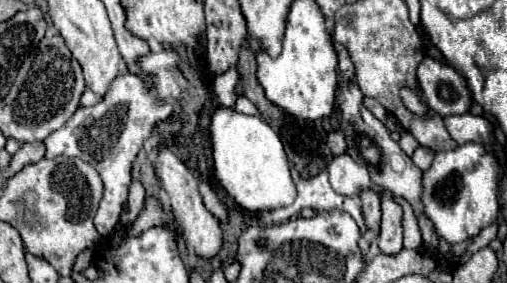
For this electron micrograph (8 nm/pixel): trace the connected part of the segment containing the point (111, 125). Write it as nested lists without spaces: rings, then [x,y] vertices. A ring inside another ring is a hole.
[[[173,48],[147,54],[141,66],[143,70],[155,74],[155,94],[147,94],[147,90],[143,90],[143,82],[139,82],[135,74],[121,74],[119,78],[115,78],[111,90],[105,98],[101,98],[99,104],[91,108],[77,108],[77,112],[67,120],[61,130],[49,134],[43,140],[45,158],[77,156],[99,172],[104,191],[99,210],[95,214],[95,228],[101,236],[107,236],[119,222],[119,214],[123,210],[123,202],[127,200],[131,184],[131,164],[143,148],[145,140],[153,134],[155,122],[159,122],[159,118],[167,118],[167,114],[171,114],[171,106],[181,104],[183,88],[179,88],[173,72],[179,68],[179,62],[181,58]]]

